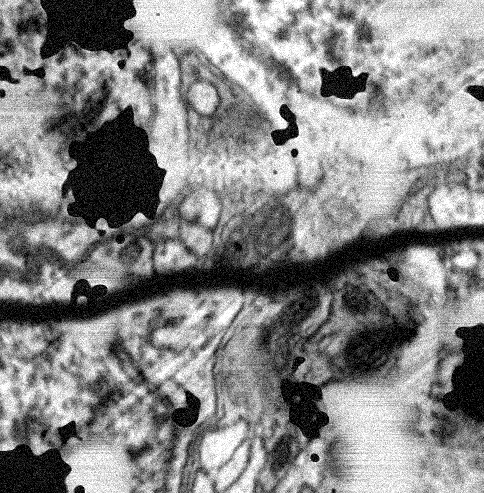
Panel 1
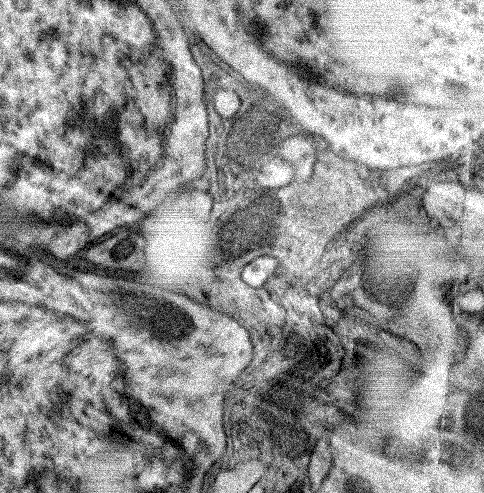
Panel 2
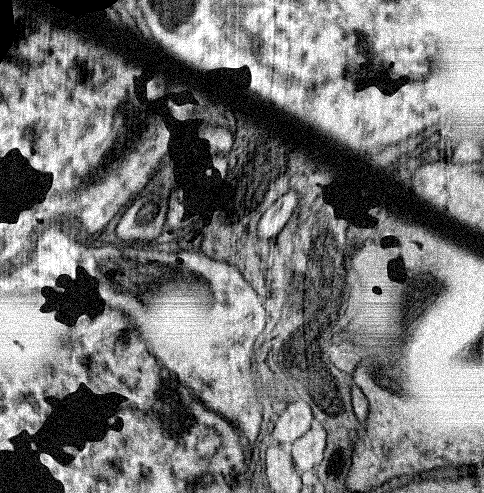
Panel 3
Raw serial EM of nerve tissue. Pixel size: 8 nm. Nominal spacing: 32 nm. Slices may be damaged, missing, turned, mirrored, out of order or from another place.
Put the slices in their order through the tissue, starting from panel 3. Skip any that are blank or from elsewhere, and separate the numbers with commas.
3, 2, 1

